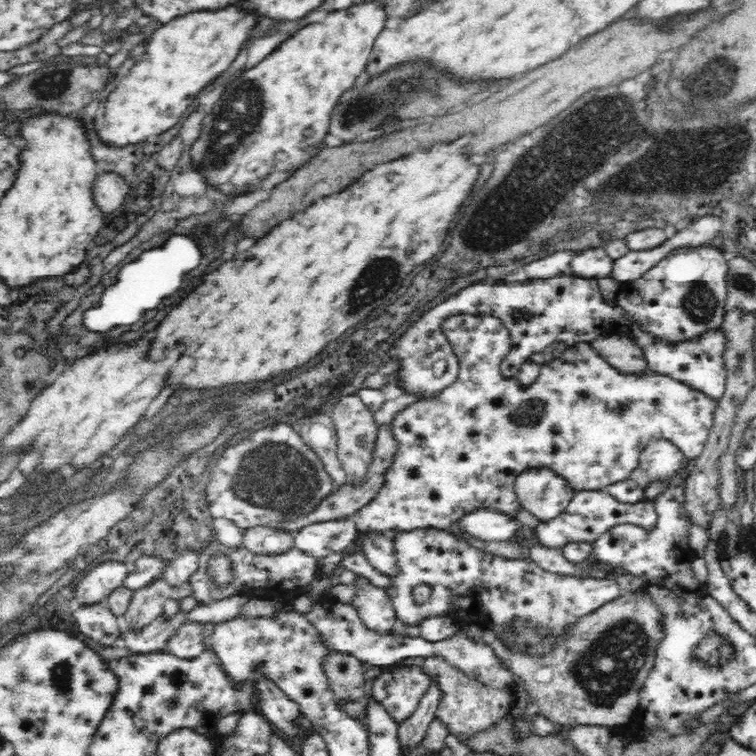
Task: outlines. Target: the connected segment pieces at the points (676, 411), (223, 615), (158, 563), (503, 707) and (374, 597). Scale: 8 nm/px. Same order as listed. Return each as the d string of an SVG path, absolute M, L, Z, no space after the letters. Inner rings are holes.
M456 315L451 316L444 324L444 333L450 339L450 343L456 349L456 355L460 357L460 374L454 384L439 390L424 399L414 402L406 407L402 412L393 416L393 429L400 443L394 464L388 469L386 484L382 492L378 493L377 499L370 505L362 508L354 516L353 520L358 532L377 530L379 533L386 530L411 531L414 529L445 529L456 522L462 514L474 512L477 508L489 508L500 511L508 516L515 517L520 512L521 502L513 493L515 480L524 471L534 469L548 469L565 482L565 486L576 491L606 490L609 485L629 479L631 471L639 467L638 454L642 452L644 446L654 438L667 438L685 454L690 461L696 458L706 442L708 428L712 424L712 411L716 407L716 400L710 399L704 393L693 390L687 384L672 378L671 376L654 373L651 370L644 374L632 375L622 373L613 368L594 348L592 342L580 342L576 345L568 346L559 358L550 363L541 364L540 374L536 382L531 385L521 386L517 376L504 376L500 369L502 360L511 350L511 339L509 331L502 325L502 322L493 316L486 315Z
M244 593L230 594L224 598L212 598L208 602L200 602L189 612L189 620L204 622L224 622L238 616L244 610L250 596Z
M143 555L135 562L134 569L130 569L123 585L134 591L151 585L155 580L163 578L170 563L169 558Z
M432 652L422 657L422 670L429 676L439 678L443 697L434 710L434 719L440 720L448 727L449 733L456 736L460 742L467 745L470 738L474 738L478 732L490 730L492 725L498 724L502 719L511 717L512 708L519 707L519 696L516 685L499 686L480 680L458 668L439 652Z
M366 583L359 592L359 597L355 598L352 605L368 629L391 631L397 614L387 591Z

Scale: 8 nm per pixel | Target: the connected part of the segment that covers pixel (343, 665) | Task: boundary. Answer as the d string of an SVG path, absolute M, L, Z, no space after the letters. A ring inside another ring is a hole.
M332 653L324 663L332 692L340 702L358 703L364 695L362 664L359 658L342 653Z

